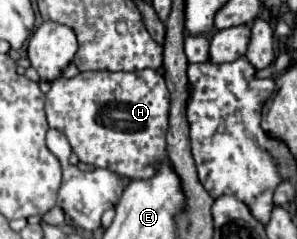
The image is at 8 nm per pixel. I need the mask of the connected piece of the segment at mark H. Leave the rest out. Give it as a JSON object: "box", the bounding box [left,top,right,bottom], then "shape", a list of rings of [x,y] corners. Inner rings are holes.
{"box":[46,69,170,179],"shape":[[[152,69],[134,73],[112,71],[86,71],[72,79],[56,79],[46,93],[48,125],[58,129],[70,141],[72,151],[82,163],[110,169],[128,179],[150,179],[156,175],[160,163],[166,159],[166,131],[168,131],[170,91],[162,75]]]}

